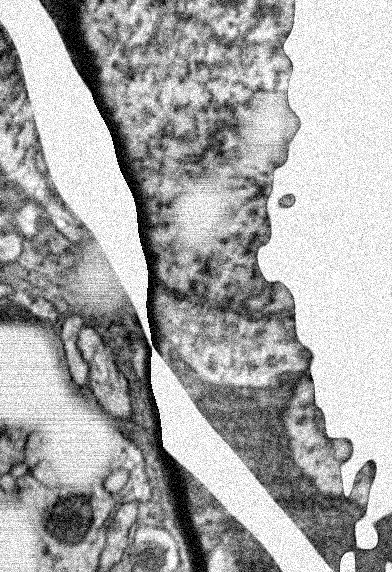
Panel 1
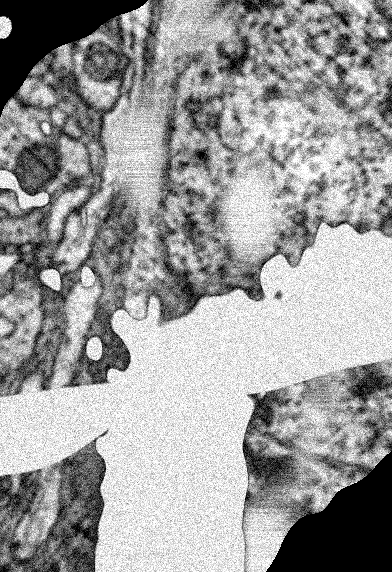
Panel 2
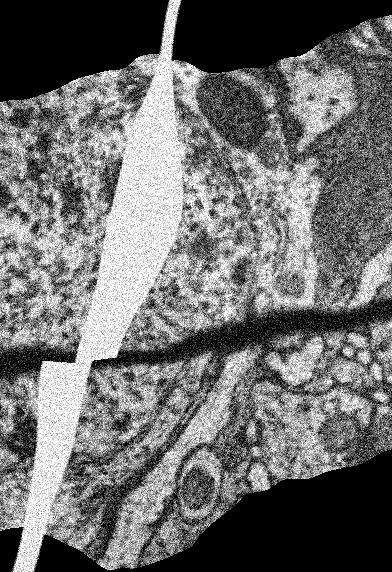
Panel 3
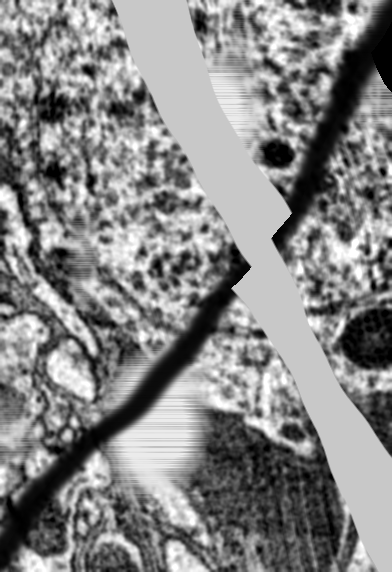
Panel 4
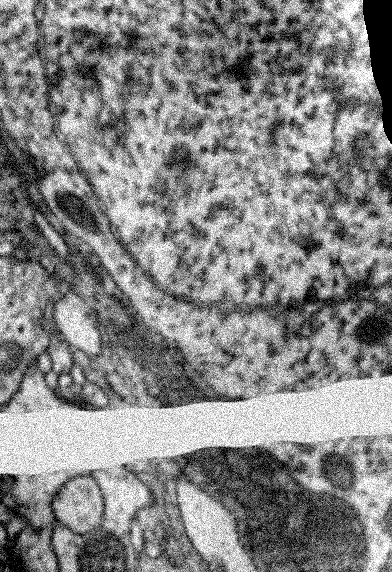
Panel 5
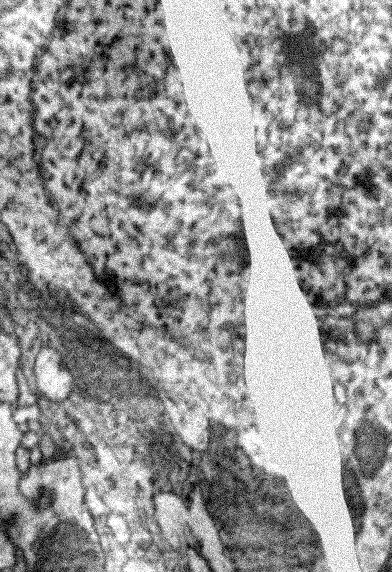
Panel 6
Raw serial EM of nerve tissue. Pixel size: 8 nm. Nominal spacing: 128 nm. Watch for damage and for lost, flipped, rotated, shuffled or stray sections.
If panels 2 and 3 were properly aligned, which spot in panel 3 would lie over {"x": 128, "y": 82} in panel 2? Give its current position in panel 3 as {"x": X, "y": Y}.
{"x": 181, "y": 458}

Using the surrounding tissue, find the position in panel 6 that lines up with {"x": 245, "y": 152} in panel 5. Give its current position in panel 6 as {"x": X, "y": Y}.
{"x": 229, "y": 201}

